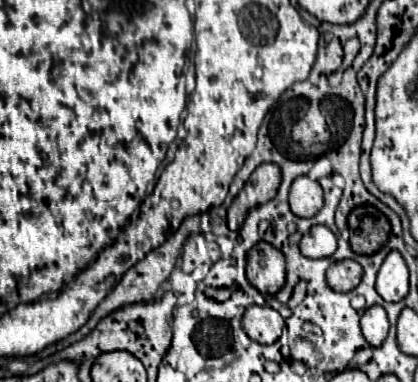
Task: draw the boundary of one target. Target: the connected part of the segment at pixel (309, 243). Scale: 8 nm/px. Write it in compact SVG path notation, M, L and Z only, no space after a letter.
M313 226L301 238L299 248L307 258L329 258L337 250L337 236L327 226Z

